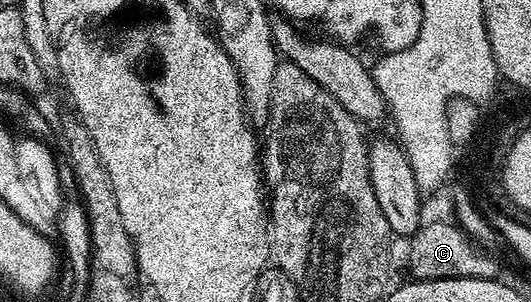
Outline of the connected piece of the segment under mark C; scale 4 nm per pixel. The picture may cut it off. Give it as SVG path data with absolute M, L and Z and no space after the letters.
M444 220L421 223L420 228L407 241L408 268L417 280L449 280L450 278L497 279L496 260L477 244L455 222Z

